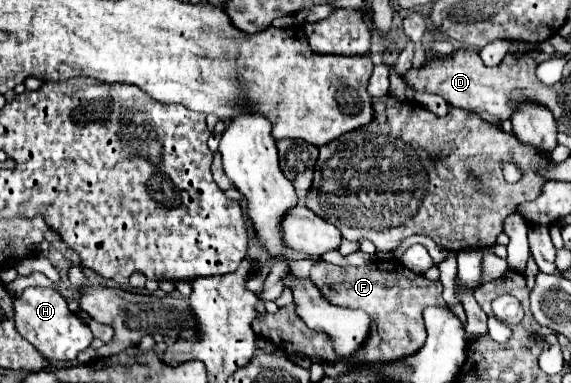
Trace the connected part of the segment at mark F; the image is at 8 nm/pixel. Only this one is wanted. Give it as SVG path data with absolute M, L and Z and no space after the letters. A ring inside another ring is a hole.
M398 260L372 262L368 266L346 266L336 268L334 264L322 262L320 272L312 272L312 280L324 296L346 308L360 308L370 314L372 330L364 344L364 356L368 362L396 362L412 356L426 342L426 328L422 312L428 306L444 306L442 302L442 282L428 280L422 274L414 274Z

